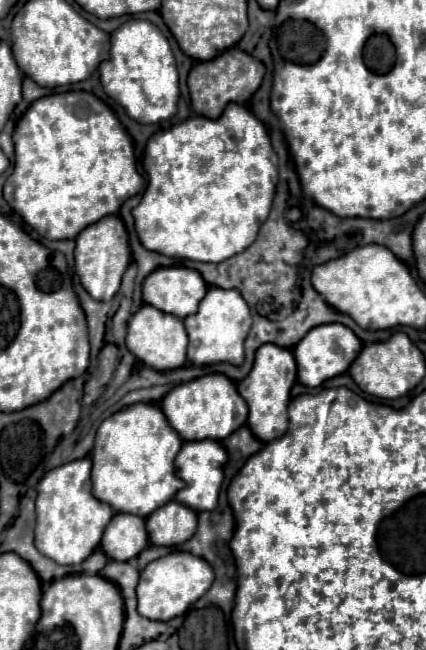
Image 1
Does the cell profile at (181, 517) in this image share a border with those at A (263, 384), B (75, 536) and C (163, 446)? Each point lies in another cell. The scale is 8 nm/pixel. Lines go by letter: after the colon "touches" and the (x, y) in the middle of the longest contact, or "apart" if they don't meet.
A: apart
B: apart
C: touches (158, 507)

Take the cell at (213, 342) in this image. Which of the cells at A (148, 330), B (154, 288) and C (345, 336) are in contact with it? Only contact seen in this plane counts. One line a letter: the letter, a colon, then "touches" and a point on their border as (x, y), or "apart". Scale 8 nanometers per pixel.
A: touches (187, 340)
B: touches (198, 304)
C: apart

